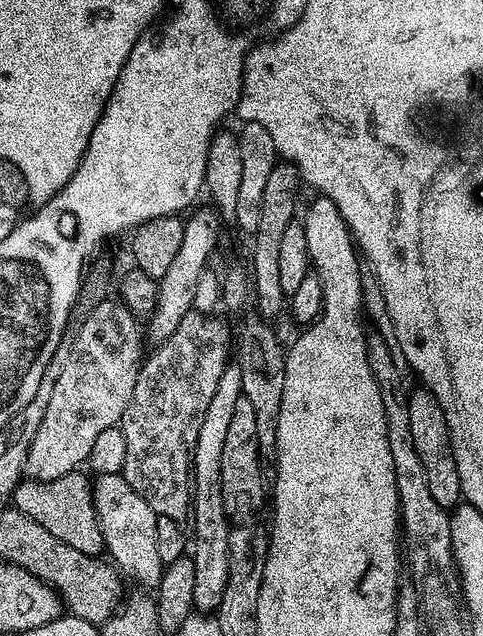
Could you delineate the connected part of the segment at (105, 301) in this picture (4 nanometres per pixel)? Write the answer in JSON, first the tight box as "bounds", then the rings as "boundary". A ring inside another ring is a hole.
{"bounds":[25,298,144,481],"boundary":[[[103,298],[85,312],[86,320],[78,327],[74,340],[64,351],[62,367],[56,372],[52,385],[52,397],[48,397],[48,409],[44,409],[44,421],[36,429],[36,437],[28,449],[25,474],[32,479],[52,481],[64,477],[70,471],[78,471],[89,460],[92,445],[104,429],[121,424],[122,415],[128,409],[132,393],[136,389],[136,377],[143,358],[144,335],[137,318],[117,298]]]}

